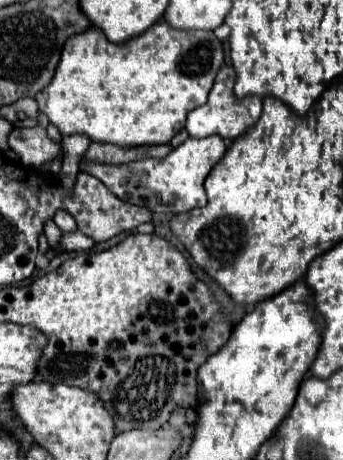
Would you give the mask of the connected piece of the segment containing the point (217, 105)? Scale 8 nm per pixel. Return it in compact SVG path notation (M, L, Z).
M230 65L222 67L214 79L214 87L210 91L210 97L206 101L206 105L194 109L188 113L188 121L186 121L186 131L190 133L190 137L210 137L210 135L220 135L226 141L234 141L236 137L240 137L242 133L246 133L252 125L256 125L256 121L262 115L262 99L260 97L244 97L238 99L232 91L234 87L234 69Z

